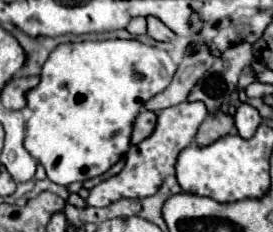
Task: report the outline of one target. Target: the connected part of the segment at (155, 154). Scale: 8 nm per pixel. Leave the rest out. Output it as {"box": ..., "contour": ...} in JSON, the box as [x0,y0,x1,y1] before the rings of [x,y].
{"box":[85,102,207,208],"contour":[[[181,102],[173,108],[165,108],[165,110],[157,112],[157,124],[155,124],[155,130],[151,132],[151,136],[147,136],[141,144],[131,146],[127,152],[123,170],[111,178],[105,178],[95,188],[91,188],[89,198],[85,202],[89,206],[103,208],[103,206],[109,206],[123,198],[141,200],[141,198],[149,198],[149,196],[157,194],[157,190],[167,180],[167,176],[175,174],[177,156],[181,154],[181,150],[185,150],[187,146],[193,144],[197,128],[205,120],[205,116],[207,116],[205,106],[197,104],[197,102],[193,102],[193,104]]]}

